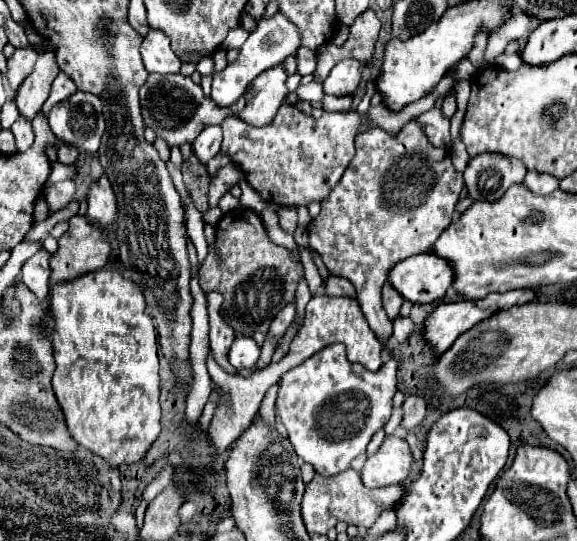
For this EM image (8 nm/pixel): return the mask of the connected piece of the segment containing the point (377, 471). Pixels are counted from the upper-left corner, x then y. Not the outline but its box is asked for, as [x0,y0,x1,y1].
[362,436,414,488]

